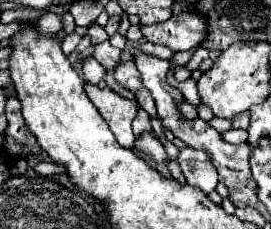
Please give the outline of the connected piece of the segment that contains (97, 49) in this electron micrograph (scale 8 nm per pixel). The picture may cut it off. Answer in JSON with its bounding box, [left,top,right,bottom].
[94,42,120,70]

